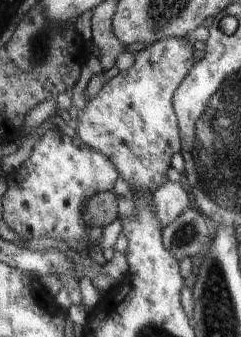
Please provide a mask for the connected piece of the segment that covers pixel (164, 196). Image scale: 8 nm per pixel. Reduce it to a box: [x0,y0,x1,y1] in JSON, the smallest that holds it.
[155,182,191,224]

